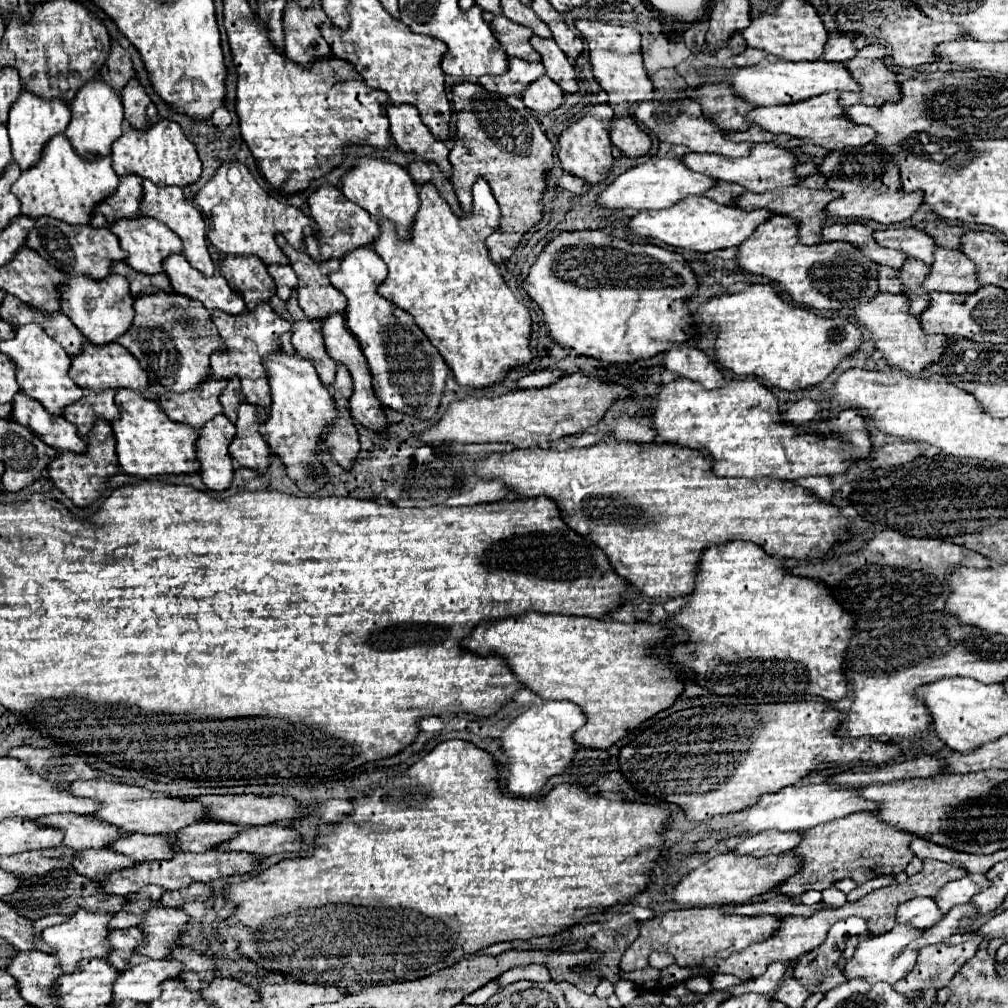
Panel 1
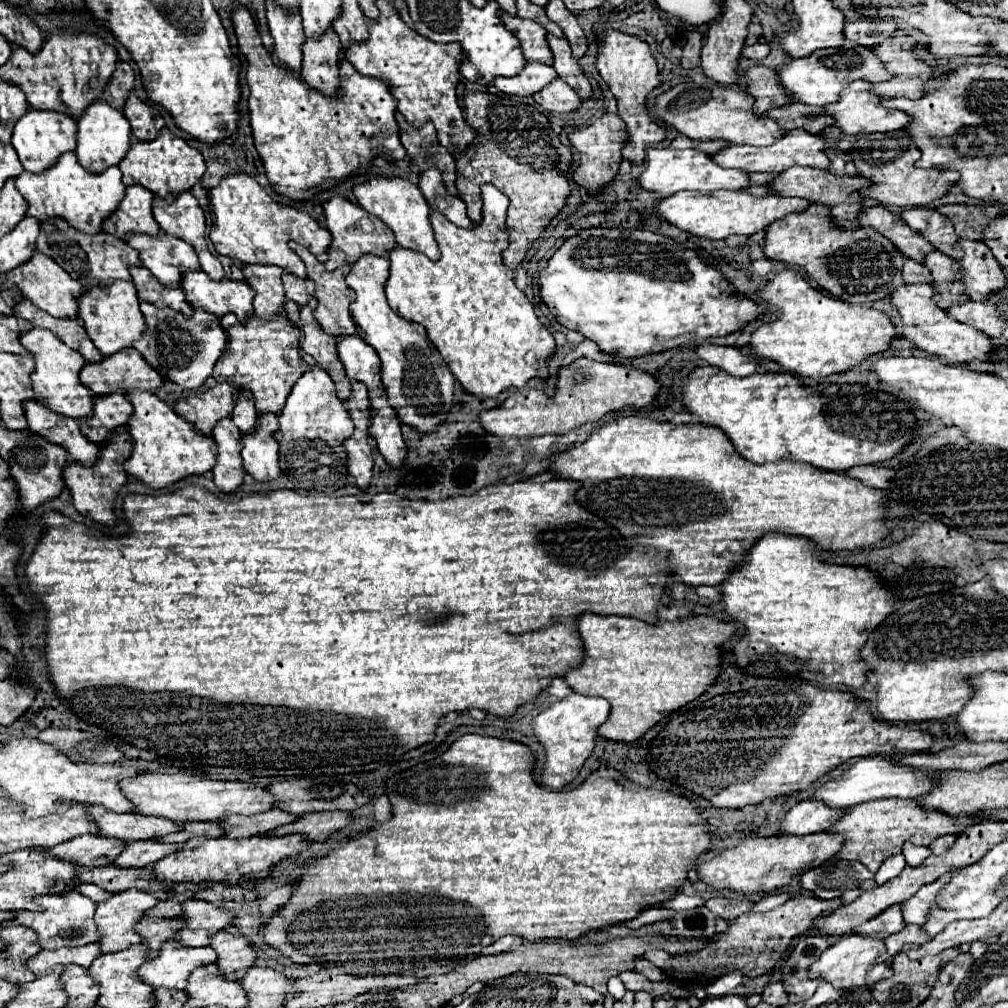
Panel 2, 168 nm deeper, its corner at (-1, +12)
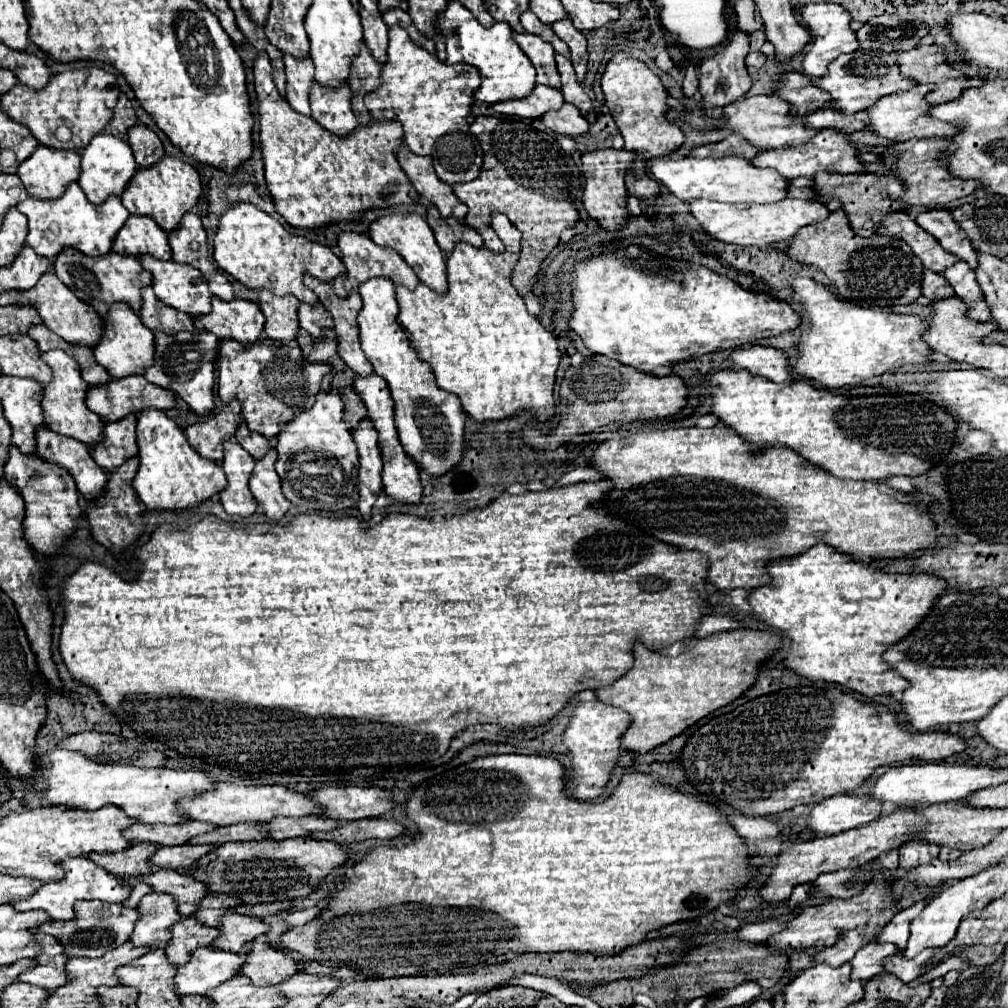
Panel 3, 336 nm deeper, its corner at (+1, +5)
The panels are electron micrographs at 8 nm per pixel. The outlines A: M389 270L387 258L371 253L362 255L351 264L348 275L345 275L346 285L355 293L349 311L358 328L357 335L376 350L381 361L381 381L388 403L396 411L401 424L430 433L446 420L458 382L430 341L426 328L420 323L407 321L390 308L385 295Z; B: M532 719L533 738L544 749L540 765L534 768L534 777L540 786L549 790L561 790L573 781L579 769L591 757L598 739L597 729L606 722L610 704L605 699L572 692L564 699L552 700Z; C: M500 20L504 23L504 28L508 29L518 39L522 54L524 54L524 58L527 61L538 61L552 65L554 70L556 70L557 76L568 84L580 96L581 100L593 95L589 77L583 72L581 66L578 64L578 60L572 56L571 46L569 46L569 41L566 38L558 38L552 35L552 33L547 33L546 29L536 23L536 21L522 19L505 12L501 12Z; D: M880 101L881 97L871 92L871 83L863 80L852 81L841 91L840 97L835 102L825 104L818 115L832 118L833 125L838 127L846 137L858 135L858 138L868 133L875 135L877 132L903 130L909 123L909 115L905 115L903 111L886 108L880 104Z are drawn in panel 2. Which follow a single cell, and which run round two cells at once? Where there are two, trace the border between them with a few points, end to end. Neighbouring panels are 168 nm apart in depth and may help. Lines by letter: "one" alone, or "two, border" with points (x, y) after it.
A: one
B: one
C: two, border (547, 33), (545, 40), (550, 49), (552, 64)
D: one

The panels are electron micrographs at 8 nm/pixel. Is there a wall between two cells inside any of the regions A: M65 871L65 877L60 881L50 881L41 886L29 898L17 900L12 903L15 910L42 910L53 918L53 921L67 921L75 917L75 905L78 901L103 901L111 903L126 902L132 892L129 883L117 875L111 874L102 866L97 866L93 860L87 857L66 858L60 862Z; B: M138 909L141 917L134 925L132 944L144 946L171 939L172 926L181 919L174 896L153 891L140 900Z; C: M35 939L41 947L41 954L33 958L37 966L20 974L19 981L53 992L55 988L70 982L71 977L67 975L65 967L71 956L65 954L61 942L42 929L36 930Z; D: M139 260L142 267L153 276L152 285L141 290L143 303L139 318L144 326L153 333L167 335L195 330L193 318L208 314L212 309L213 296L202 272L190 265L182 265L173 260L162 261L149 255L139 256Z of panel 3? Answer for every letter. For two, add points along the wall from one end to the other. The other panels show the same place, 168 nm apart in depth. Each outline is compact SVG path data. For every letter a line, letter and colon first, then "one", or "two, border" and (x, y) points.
A: one
B: one
C: one
D: two, border (151, 286), (153, 293), (166, 305), (183, 311), (192, 319)

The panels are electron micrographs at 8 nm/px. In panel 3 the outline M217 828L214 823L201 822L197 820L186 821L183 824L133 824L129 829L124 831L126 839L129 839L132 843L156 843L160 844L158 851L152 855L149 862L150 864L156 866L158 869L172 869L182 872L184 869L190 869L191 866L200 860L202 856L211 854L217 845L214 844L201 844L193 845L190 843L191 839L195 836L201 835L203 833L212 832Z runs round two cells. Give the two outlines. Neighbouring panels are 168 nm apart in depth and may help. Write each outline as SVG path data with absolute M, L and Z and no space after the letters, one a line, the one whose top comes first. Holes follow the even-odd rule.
M197 820L186 821L183 824L133 824L124 831L126 839L132 843L156 843L160 846L176 846L187 844L195 836L212 832L217 828L214 823Z
M192 843L176 846L161 846L158 851L152 855L149 862L158 869L172 869L182 872L184 869L190 869L191 866L200 860L202 856L211 854L217 845Z

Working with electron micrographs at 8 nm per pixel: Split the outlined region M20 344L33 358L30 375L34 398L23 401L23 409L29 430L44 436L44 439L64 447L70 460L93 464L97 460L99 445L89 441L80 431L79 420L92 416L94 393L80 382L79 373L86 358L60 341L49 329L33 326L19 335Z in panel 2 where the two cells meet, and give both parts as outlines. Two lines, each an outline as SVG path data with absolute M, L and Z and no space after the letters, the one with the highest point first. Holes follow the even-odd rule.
M33 326L19 335L20 344L33 358L33 370L30 375L34 398L44 403L49 410L77 420L92 416L94 393L80 382L79 373L86 358L60 341L49 329Z
M36 398L23 401L23 409L29 430L43 435L50 443L64 447L70 460L87 465L97 460L99 445L81 433L79 420L49 410Z

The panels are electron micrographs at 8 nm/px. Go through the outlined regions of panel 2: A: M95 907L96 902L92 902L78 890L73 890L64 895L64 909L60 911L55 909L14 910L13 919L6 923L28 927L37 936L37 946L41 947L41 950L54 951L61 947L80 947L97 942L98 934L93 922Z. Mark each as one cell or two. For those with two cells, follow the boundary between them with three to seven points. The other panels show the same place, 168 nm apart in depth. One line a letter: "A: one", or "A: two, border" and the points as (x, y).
A: one

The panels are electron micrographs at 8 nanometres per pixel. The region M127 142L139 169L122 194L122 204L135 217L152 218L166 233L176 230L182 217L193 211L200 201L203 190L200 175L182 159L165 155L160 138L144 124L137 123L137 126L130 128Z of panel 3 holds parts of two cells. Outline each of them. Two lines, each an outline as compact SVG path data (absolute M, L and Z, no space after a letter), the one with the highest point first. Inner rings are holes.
M137 123L137 126L130 128L127 142L139 169L149 169L165 158L160 138L144 124Z
M165 155L161 162L151 168L136 171L122 194L121 201L131 215L152 218L159 228L170 233L178 228L187 212L193 211L200 201L202 190L200 175L192 165L182 159Z

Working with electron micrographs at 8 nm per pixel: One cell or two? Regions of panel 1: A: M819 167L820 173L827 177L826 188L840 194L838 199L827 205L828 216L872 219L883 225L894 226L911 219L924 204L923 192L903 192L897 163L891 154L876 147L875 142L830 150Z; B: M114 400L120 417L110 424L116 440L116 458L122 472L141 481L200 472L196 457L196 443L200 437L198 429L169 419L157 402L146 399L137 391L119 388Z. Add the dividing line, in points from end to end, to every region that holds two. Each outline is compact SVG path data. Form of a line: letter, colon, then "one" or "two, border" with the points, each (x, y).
A: one
B: one

